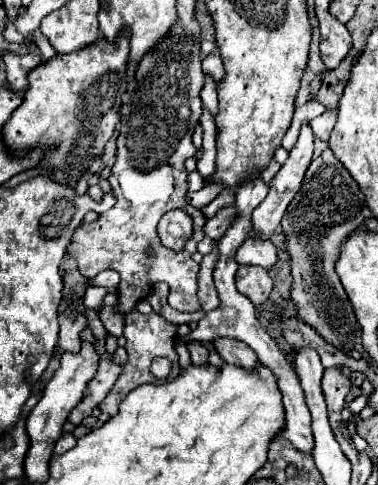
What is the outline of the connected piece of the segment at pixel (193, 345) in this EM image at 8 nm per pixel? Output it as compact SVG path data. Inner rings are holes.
M193 340L193 342L189 342L187 344L187 348L189 348L189 354L191 354L191 362L193 364L207 364L207 348L203 346L203 342L197 342L197 340Z

